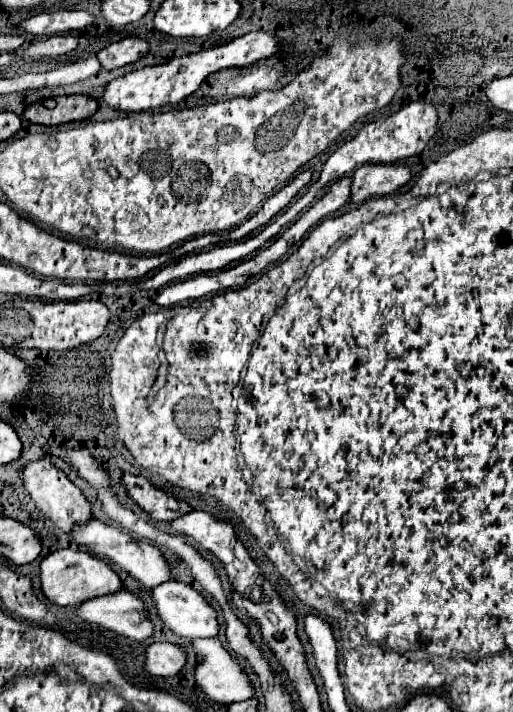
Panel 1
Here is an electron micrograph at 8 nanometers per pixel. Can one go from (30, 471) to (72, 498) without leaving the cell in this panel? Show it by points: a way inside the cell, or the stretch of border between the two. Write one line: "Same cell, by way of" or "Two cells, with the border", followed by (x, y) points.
Same cell, by way of (53, 485)

